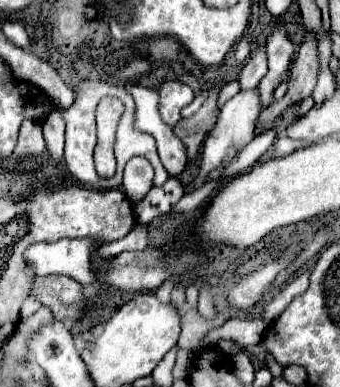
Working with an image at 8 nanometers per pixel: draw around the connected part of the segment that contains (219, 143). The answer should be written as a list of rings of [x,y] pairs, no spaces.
[[[249,89],[249,91],[239,91],[233,99],[229,99],[221,111],[219,111],[219,119],[215,129],[209,133],[209,137],[203,143],[203,157],[201,157],[201,169],[199,169],[199,177],[193,181],[191,187],[187,187],[187,191],[193,191],[197,187],[203,185],[203,177],[211,171],[217,169],[223,161],[223,157],[227,157],[227,153],[233,153],[233,147],[245,147],[253,137],[253,129],[257,123],[257,117],[261,113],[261,101],[259,101],[259,89]]]

